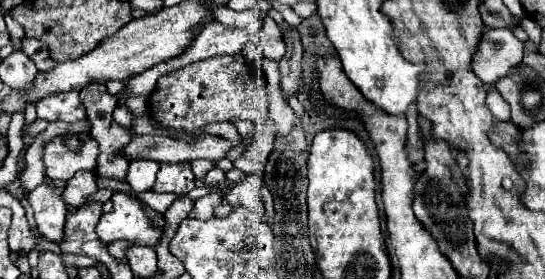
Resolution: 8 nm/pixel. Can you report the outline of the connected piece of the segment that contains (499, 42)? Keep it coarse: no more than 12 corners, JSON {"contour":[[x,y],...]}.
{"contour":[[506,28],[486,30],[472,72],[492,84],[524,56]]}

